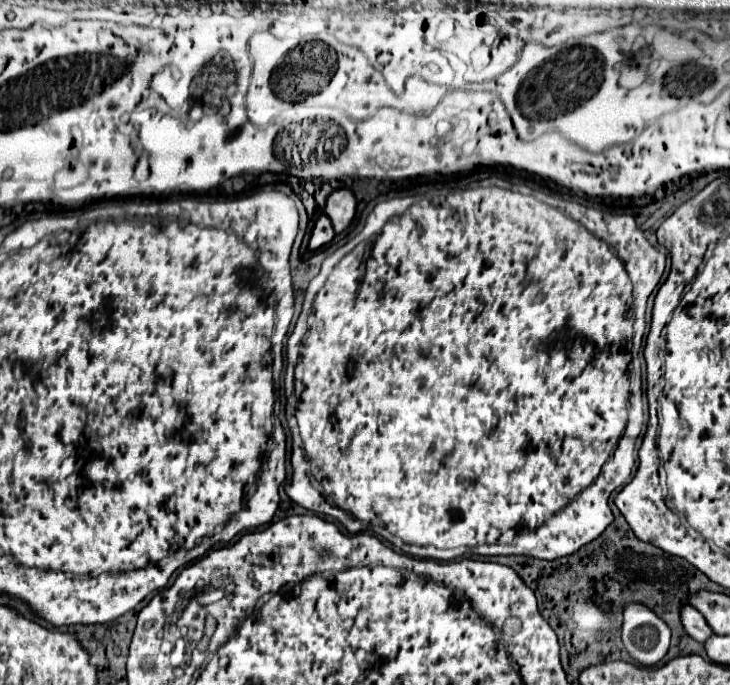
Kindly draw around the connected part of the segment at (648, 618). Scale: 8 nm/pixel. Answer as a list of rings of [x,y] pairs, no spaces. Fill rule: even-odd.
[[[625,603],[621,639],[629,655],[641,665],[659,663],[671,639],[671,629],[659,615],[643,603]]]

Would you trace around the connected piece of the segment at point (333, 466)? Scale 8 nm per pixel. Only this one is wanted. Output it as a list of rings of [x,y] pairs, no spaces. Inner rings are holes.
[[[468,174],[463,179],[454,182],[456,187],[452,186],[448,189],[442,188],[437,189],[437,195],[439,197],[425,197],[421,199],[420,194],[406,195],[401,197],[393,197],[393,199],[387,199],[378,203],[369,216],[366,219],[363,230],[355,237],[351,238],[348,242],[339,247],[333,255],[329,255],[325,261],[323,261],[323,267],[321,267],[321,273],[309,283],[307,291],[305,291],[305,301],[303,301],[303,311],[295,323],[295,329],[293,333],[289,335],[289,341],[287,341],[287,375],[285,375],[285,387],[287,387],[287,393],[291,395],[291,389],[293,389],[293,369],[295,369],[295,395],[292,394],[288,399],[287,403],[289,409],[287,409],[287,421],[289,421],[289,427],[291,427],[291,435],[293,435],[293,451],[291,451],[291,465],[293,465],[293,477],[291,477],[291,485],[285,487],[285,493],[301,507],[309,509],[309,511],[315,511],[315,513],[321,513],[321,515],[331,515],[335,517],[349,533],[357,531],[357,523],[353,517],[359,517],[359,521],[363,521],[363,529],[377,529],[377,527],[383,527],[387,529],[385,531],[385,539],[394,546],[397,550],[407,553],[407,555],[413,555],[413,557],[425,557],[425,559],[437,559],[437,561],[451,561],[455,557],[463,557],[465,553],[475,553],[475,555],[529,555],[529,557],[537,557],[537,559],[559,559],[559,557],[565,557],[565,555],[571,555],[575,553],[579,547],[587,545],[589,541],[597,539],[605,527],[613,521],[613,513],[607,505],[609,501],[609,495],[627,483],[629,475],[631,475],[631,469],[633,469],[635,463],[634,449],[635,439],[639,437],[639,431],[642,430],[644,424],[644,415],[641,411],[641,403],[629,403],[629,363],[631,363],[631,352],[636,355],[642,346],[643,331],[645,331],[645,303],[649,299],[649,295],[653,293],[653,289],[657,287],[663,271],[665,271],[665,255],[659,253],[643,235],[643,231],[637,227],[635,219],[631,215],[611,215],[611,213],[603,213],[603,211],[597,211],[597,209],[591,209],[591,207],[583,207],[579,203],[567,203],[567,199],[559,198],[558,194],[552,194],[546,191],[546,189],[532,188],[526,183],[515,183],[506,188],[495,187],[492,184],[486,186],[486,182],[492,181],[496,174],[491,175],[492,177],[486,180],[482,179],[477,181],[474,179],[474,175]]]

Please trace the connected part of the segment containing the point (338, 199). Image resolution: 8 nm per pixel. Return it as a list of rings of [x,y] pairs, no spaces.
[[[337,189],[329,195],[325,213],[331,217],[335,233],[343,233],[357,213],[357,199],[351,189]]]

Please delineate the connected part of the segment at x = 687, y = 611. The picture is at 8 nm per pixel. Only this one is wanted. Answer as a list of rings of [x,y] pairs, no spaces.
[[[685,605],[683,611],[681,611],[681,621],[683,621],[683,627],[685,631],[697,639],[699,643],[705,643],[711,635],[713,635],[713,629],[707,625],[705,617],[691,605]]]

